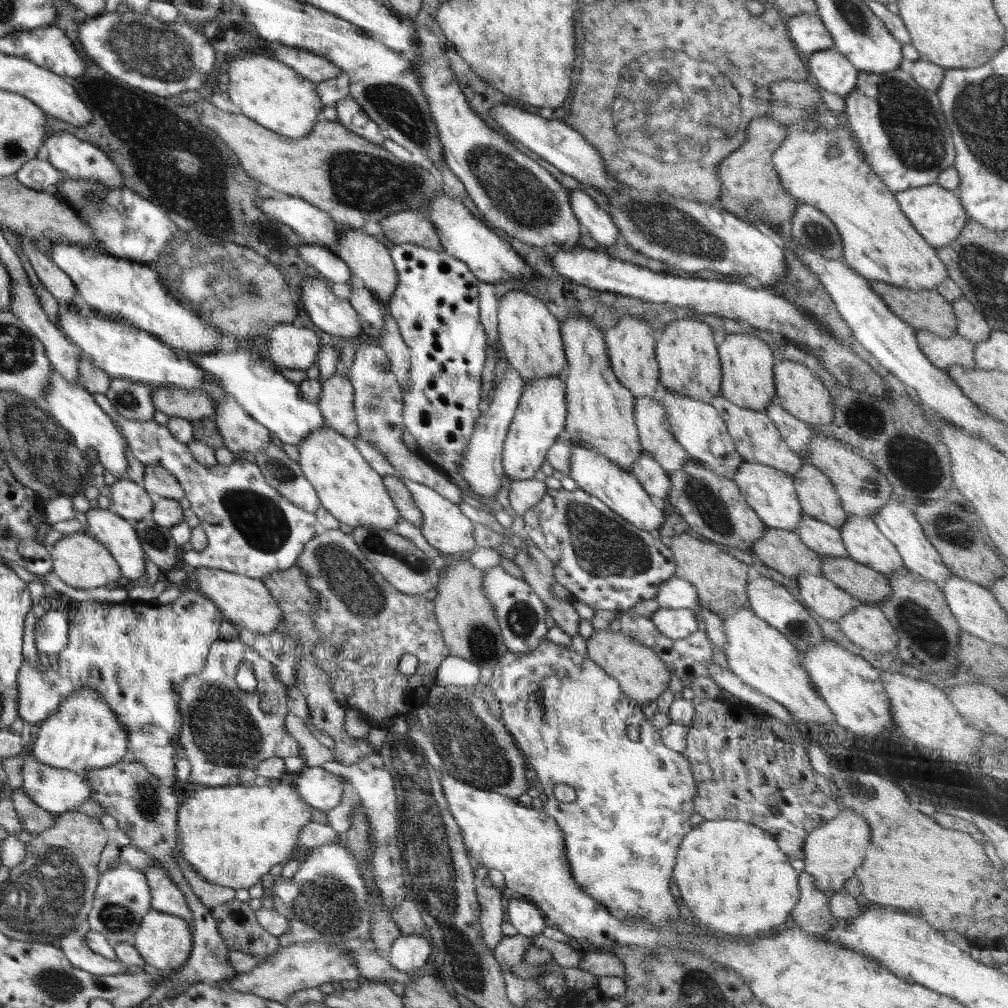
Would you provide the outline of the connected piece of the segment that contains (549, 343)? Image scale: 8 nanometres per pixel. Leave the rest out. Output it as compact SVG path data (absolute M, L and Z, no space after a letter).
M514 289L500 299L497 308L497 329L502 350L510 366L522 377L525 385L537 378L565 375L567 358L564 354L561 325L548 307L527 291Z

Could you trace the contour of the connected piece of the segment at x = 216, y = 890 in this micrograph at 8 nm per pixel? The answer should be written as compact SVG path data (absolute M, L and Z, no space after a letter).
M179 841L177 848L171 854L179 864L181 871L184 873L184 878L189 882L191 889L199 896L202 904L206 908L213 909L221 904L230 902L235 899L235 889L212 884L204 880L194 869L193 866L186 862L182 856L183 844Z

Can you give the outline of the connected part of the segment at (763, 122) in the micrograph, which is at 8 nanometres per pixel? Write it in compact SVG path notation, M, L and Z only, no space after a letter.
M767 117L752 119L748 124L748 142L728 154L717 166L717 175L721 182L717 204L722 206L724 211L737 215L743 221L754 225L760 232L769 235L771 224L789 234L791 218L802 204L780 184L779 174L771 161L771 154L784 140L788 140L787 126Z

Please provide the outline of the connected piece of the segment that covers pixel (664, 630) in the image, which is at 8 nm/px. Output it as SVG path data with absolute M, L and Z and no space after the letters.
M659 608L651 618L656 629L664 636L677 641L698 631L698 620L690 609Z

